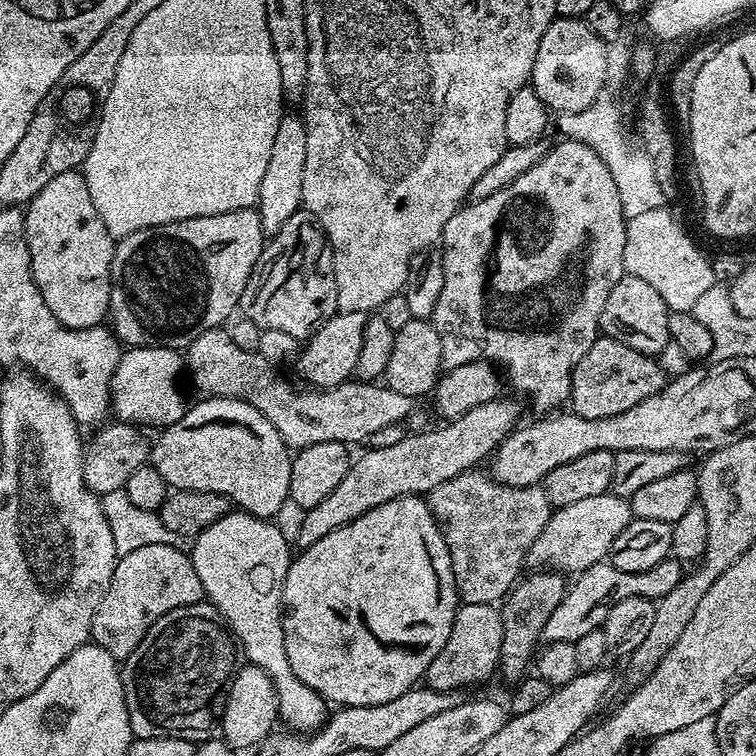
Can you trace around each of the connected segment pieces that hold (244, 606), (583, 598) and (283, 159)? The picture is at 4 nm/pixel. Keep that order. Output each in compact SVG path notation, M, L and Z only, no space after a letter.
M230 510L218 522L206 526L206 530L199 532L191 541L190 555L194 570L198 570L198 579L202 581L207 603L213 604L224 617L229 629L234 633L239 647L248 657L247 663L258 666L270 674L274 682L274 690L278 694L279 719L283 727L288 730L307 733L315 730L324 723L329 715L329 705L294 670L290 670L290 662L286 658L286 642L284 641L284 583L288 566L294 559L290 540L284 537L282 529L271 519L263 516L252 516L243 510Z
M675 558L658 562L658 566L641 572L618 570L610 562L590 566L573 579L576 580L573 584L571 582L567 585L564 597L546 621L545 629L541 632L541 641L544 644L574 643L585 634L590 634L590 630L602 628L610 608L615 603L625 601L626 598L646 598L653 602L660 600L666 594L670 594L670 590L674 590L674 586L678 586L686 575L685 569L680 568L683 568L681 561Z
M286 114L278 122L278 134L274 134L274 147L270 149L270 163L262 174L262 186L258 190L255 207L260 214L260 229L265 234L275 234L290 219L290 214L302 208L302 166L306 166L306 130L299 115Z

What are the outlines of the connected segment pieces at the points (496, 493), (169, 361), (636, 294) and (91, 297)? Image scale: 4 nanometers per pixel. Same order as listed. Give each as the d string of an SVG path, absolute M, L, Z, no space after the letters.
M484 470L463 472L450 478L450 482L442 482L442 486L434 486L434 490L426 493L426 499L430 514L446 542L446 550L450 550L457 597L465 604L499 605L521 579L530 546L534 546L534 538L542 534L554 505L549 502L543 487L534 484L521 488L506 486L487 471L480 471Z
M142 347L125 349L111 378L111 411L117 421L142 428L152 426L163 430L178 422L188 409L180 388L185 369L183 355L175 348Z
M624 275L610 290L610 298L606 298L606 306L602 310L600 332L612 340L630 346L630 350L638 350L647 356L659 357L664 347L670 343L668 335L668 318L670 311L658 291L641 278Z
M83 171L58 174L58 178L46 182L36 197L28 201L23 213L24 233L32 255L32 277L46 306L50 306L50 314L54 314L54 318L58 318L58 322L67 328L94 328L103 325L110 312L112 259L116 253L116 244L102 218L98 218L98 210L94 210Z

